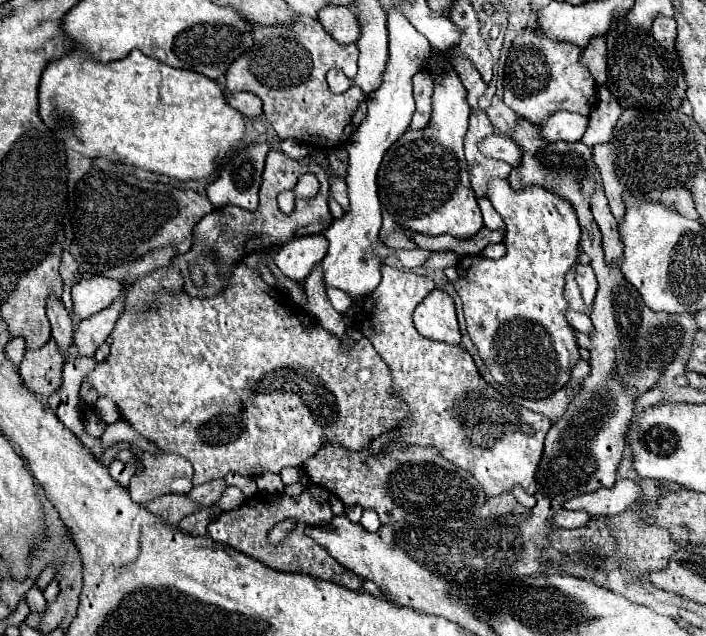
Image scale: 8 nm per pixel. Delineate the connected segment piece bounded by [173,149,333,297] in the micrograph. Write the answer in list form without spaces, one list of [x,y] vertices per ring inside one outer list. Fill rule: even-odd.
[[[269,151],[267,159],[265,159],[265,173],[263,173],[263,183],[261,183],[261,191],[259,191],[259,207],[255,211],[245,211],[239,207],[223,207],[223,209],[215,209],[213,213],[205,215],[205,219],[201,219],[201,223],[197,223],[195,227],[195,241],[189,253],[177,255],[173,259],[173,263],[181,269],[183,281],[185,281],[185,291],[193,297],[213,297],[217,295],[223,287],[225,281],[219,279],[219,275],[229,275],[231,267],[235,265],[235,261],[241,259],[241,255],[249,255],[249,253],[257,253],[261,249],[269,249],[275,245],[283,245],[295,237],[303,237],[303,235],[317,235],[323,233],[333,217],[329,213],[329,181],[327,181],[327,173],[323,167],[319,167],[315,161],[293,161],[289,159],[285,153],[281,151]],[[303,173],[313,173],[319,179],[319,193],[311,199],[295,199],[295,209],[289,215],[281,215],[279,205],[277,205],[277,195],[279,191],[285,189],[295,189],[299,175]],[[197,265],[203,271],[203,285],[197,287],[191,279],[191,267]]]

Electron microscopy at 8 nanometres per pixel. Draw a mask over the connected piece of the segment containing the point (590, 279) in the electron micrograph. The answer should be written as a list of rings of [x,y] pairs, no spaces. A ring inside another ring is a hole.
[[[579,265],[575,279],[577,279],[577,285],[581,289],[583,301],[587,303],[587,309],[591,309],[593,299],[595,299],[595,293],[597,293],[597,279],[595,279],[593,269],[589,265]]]

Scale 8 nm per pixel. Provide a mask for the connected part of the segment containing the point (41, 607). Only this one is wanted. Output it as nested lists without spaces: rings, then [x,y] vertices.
[[[31,587],[25,597],[31,613],[39,613],[39,615],[41,615],[41,613],[46,610],[47,602],[45,597],[43,597],[43,591],[41,591],[41,589]]]

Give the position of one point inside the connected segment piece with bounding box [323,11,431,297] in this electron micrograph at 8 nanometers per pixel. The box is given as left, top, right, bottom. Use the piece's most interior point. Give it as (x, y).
(353, 262)

